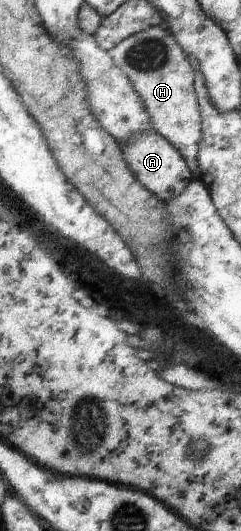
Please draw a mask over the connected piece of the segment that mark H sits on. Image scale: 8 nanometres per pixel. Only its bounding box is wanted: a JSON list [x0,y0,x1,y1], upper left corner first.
[108,26,202,179]

